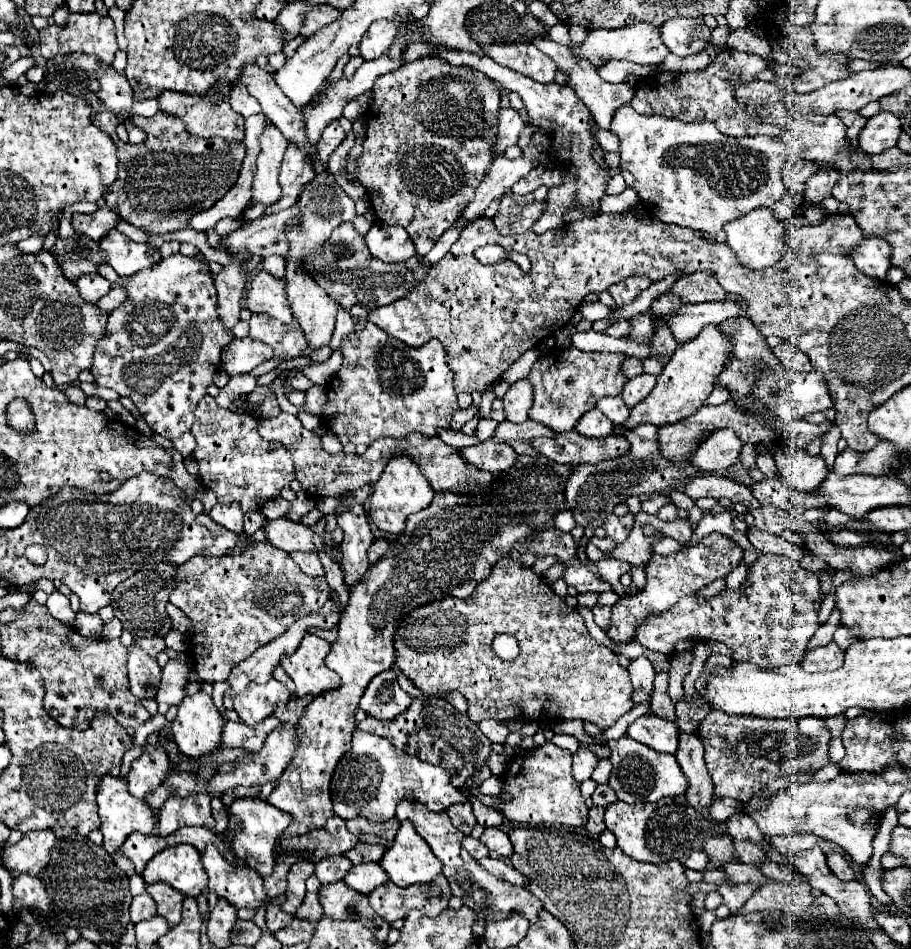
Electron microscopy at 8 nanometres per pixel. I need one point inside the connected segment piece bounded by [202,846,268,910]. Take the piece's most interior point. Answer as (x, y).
(241, 887)

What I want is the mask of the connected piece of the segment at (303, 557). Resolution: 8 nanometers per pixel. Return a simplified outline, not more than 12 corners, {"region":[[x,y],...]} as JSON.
{"region":[[290,552],[290,558],[308,576],[324,576],[314,552]]}

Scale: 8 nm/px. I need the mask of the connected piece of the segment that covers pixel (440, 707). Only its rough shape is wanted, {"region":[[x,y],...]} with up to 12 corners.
{"region":[[438,698],[358,728],[442,766],[456,788],[492,752],[468,716]]}

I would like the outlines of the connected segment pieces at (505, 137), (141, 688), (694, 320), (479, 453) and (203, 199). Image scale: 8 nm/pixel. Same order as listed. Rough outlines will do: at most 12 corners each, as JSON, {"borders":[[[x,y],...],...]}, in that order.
{"borders":[[[514,108],[498,110],[498,140],[494,154],[514,146],[528,126]],[[138,646],[130,648],[130,692],[156,698],[162,668]],[[734,300],[682,304],[680,312],[654,318],[680,344],[704,326],[740,314]],[[492,440],[462,448],[482,470],[508,470],[518,454]],[[166,112],[118,144],[106,206],[182,230],[236,184],[246,154]]]}

